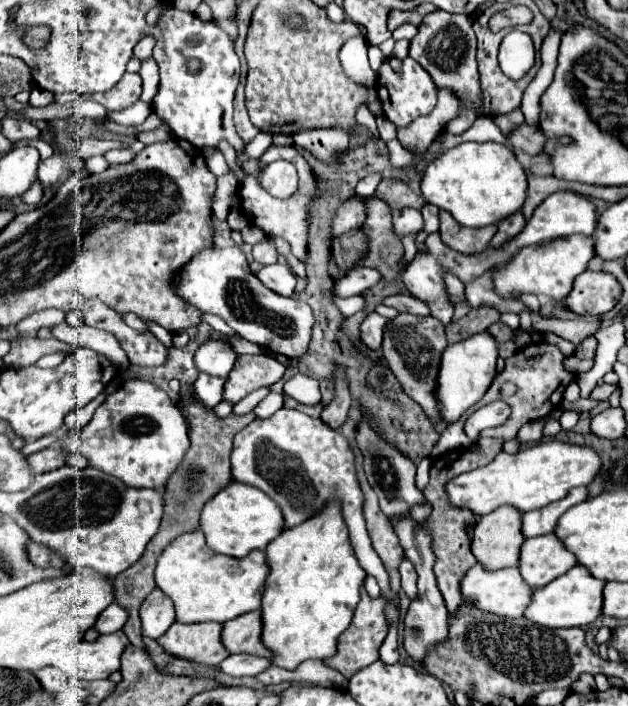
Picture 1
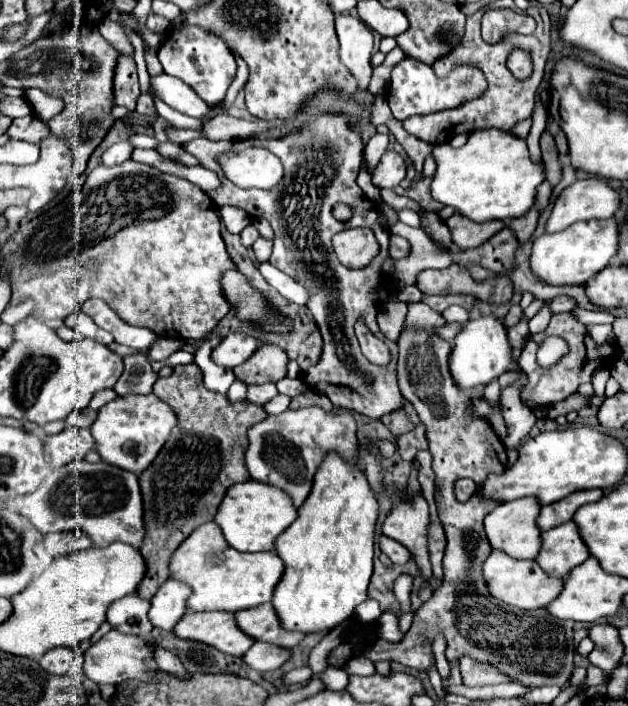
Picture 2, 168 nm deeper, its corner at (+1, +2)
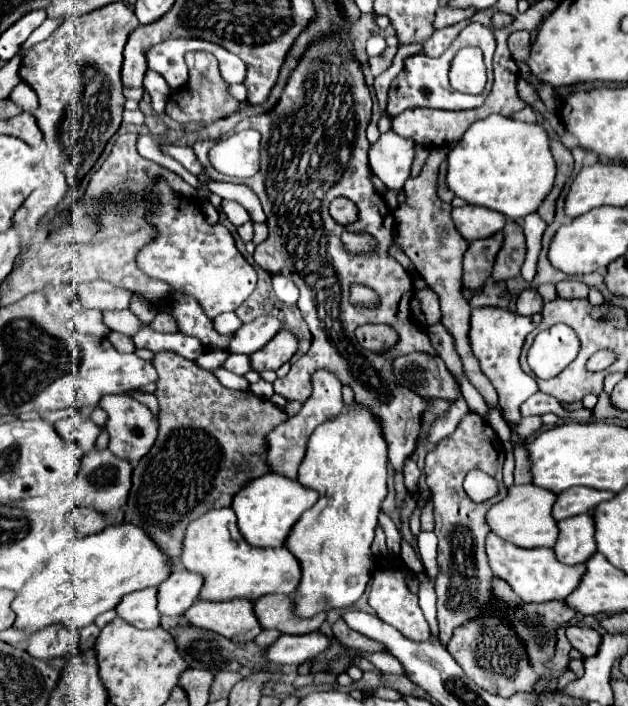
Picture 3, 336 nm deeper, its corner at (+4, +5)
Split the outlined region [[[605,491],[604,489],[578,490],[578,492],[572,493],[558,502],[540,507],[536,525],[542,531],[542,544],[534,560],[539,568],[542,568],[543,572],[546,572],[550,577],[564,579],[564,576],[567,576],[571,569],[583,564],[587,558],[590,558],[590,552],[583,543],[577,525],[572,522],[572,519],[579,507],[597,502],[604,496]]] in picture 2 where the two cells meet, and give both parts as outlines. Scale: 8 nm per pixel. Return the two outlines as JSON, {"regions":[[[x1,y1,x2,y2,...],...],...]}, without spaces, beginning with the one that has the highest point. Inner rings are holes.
{"regions":[[[604,489,578,490,578,492,572,493,558,502,546,504,540,507,536,525,540,531,546,531,561,526,565,522,570,522,579,507,597,502,604,496,605,491]],[[575,522,542,531,542,544,535,563,550,577,569,574,569,571,590,558,590,552,583,543]]]}

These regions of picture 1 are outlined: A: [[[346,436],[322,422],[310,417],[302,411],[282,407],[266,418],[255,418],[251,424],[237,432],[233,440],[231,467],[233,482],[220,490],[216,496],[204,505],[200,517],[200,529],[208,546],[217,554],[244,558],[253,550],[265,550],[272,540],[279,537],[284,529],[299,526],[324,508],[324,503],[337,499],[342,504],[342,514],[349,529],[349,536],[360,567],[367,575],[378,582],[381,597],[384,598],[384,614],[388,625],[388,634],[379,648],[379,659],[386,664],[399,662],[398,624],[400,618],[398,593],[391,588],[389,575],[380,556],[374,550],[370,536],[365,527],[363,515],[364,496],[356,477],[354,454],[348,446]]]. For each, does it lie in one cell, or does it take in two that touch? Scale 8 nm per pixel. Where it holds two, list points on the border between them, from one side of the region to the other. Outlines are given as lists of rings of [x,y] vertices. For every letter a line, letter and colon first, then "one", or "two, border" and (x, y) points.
A: two, border (233, 481), (248, 483), (264, 491), (279, 507), (285, 528)

